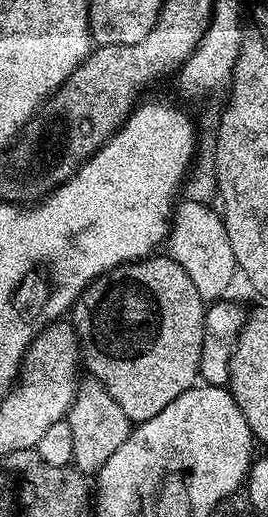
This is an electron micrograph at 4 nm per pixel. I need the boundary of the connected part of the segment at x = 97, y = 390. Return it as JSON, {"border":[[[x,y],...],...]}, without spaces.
{"border":[[[87,378],[79,386],[64,421],[72,429],[73,466],[87,477],[97,476],[108,457],[112,457],[112,453],[116,453],[116,449],[120,449],[120,445],[128,441],[132,430],[130,418],[124,413],[124,409],[120,409],[120,405],[116,405],[116,401],[112,401],[112,393],[108,393],[104,385],[91,378]]]}

